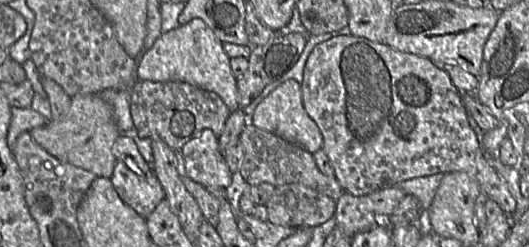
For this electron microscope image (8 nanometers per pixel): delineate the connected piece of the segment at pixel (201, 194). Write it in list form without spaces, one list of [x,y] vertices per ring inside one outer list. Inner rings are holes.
[[[181,149],[176,154],[176,166],[179,176],[185,184],[187,190],[196,199],[206,222],[212,226],[217,226],[218,212],[223,199],[225,199],[226,189],[221,187],[206,187],[187,176]]]

